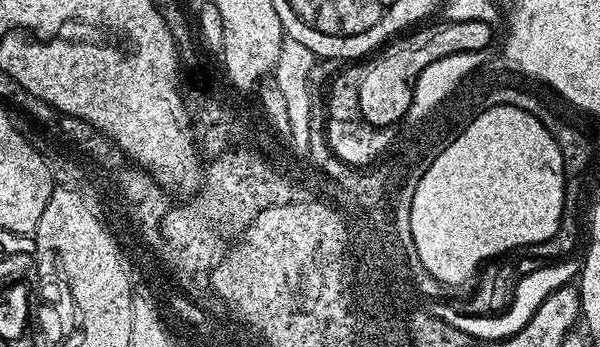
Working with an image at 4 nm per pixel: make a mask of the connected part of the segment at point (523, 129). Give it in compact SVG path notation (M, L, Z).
M499 108L499 112L491 112L488 109L476 116L467 129L450 144L451 152L446 152L444 156L439 156L439 161L435 163L435 168L427 172L427 180L420 185L420 194L417 202L413 206L413 230L417 231L416 248L421 263L425 270L435 279L448 286L463 284L481 265L496 253L513 252L516 250L527 250L537 243L545 243L547 239L553 238L558 232L559 223L562 220L563 212L563 189L565 173L563 170L563 155L555 140L547 140L547 132L531 120L531 116L523 116L523 112L515 112L515 108Z

